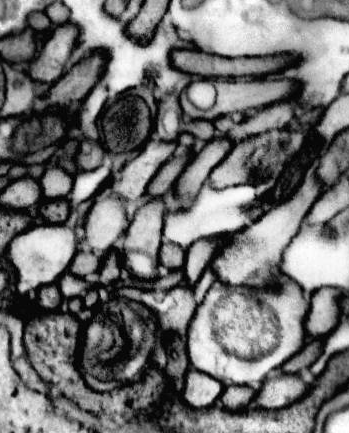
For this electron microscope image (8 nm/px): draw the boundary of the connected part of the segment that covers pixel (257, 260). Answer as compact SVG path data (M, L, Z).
M311 177L295 191L295 195L291 199L271 207L257 221L253 221L239 233L230 234L233 245L219 251L209 265L209 269L215 273L217 281L221 281L225 285L235 285L235 287L237 285L263 287L263 285L271 283L271 271L279 267L283 249L289 245L289 241L295 237L295 233L299 233L303 217L307 215L307 211L311 209L311 205L315 203L315 199L319 195L321 195L321 183L317 177Z

